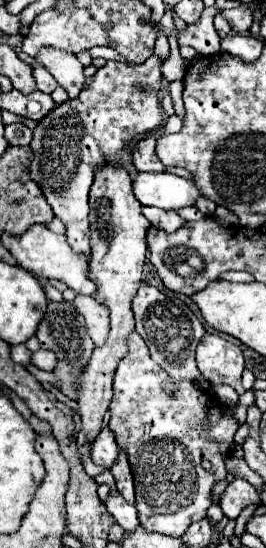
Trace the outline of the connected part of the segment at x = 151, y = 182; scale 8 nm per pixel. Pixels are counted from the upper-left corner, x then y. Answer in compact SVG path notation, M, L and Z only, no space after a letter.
M140 172L134 180L134 196L142 206L156 206L162 210L182 210L194 206L200 198L196 186L174 174Z

